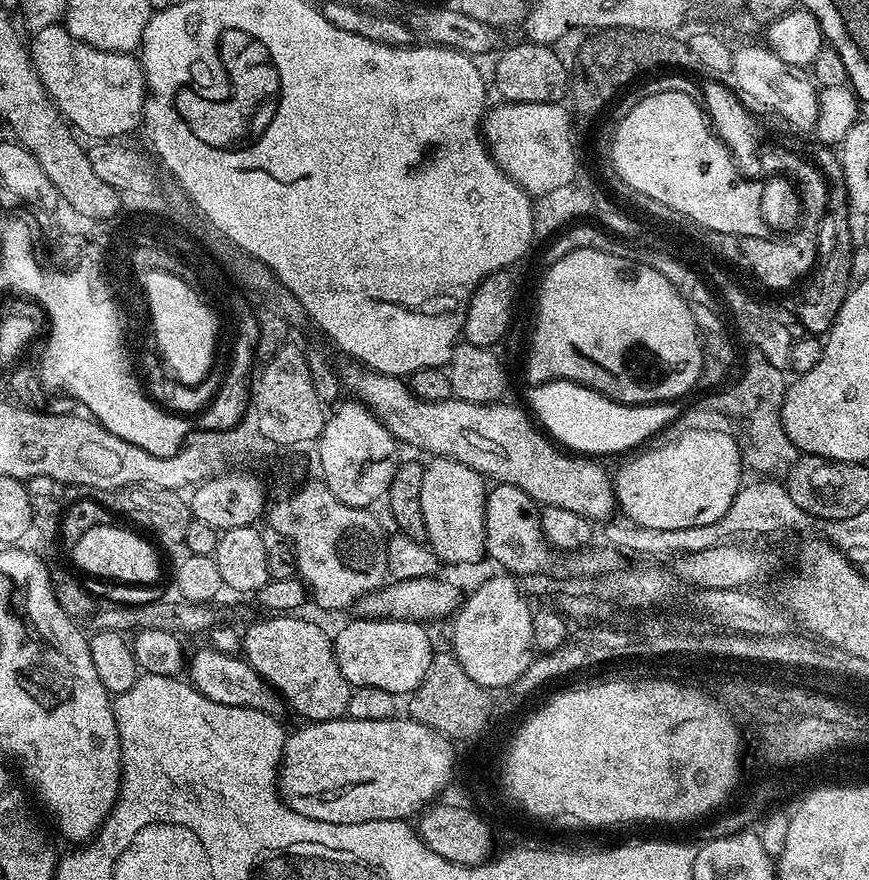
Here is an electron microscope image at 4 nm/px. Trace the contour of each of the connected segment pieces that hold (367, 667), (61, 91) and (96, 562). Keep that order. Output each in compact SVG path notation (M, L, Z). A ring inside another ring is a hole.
M352 618L352 621L334 636L336 661L349 685L352 688L378 686L378 690L397 694L415 692L422 678L426 678L426 670L430 670L434 655L432 640L424 628L427 627L415 620Z
M59 23L48 25L34 32L30 40L35 45L37 64L41 81L48 89L48 95L56 101L65 120L77 133L85 132L96 142L112 142L124 138L127 132L141 127L144 118L144 68L131 52L103 52L69 34Z
M111 523L97 526L95 530L82 534L82 538L78 538L78 542L70 549L73 562L82 571L89 572L92 576L101 576L104 580L121 580L124 584L154 583L160 576L160 556L156 553L157 545L131 527L128 527L129 529L116 527L115 523Z

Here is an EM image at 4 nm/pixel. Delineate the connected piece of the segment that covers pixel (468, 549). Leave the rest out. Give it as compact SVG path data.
M433 457L424 467L421 489L422 514L426 523L427 543L443 563L481 559L485 546L485 502L487 483L480 472L456 459Z

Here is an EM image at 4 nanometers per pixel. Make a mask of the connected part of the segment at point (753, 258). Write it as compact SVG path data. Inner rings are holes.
M803 159L796 164L794 162L790 170L790 179L804 199L798 227L793 231L789 231L783 238L774 238L778 240L772 240L771 235L762 238L739 237L742 255L748 263L747 271L749 273L753 272L768 288L788 288L791 284L796 283L796 285L799 285L811 273L812 266L816 262L816 231L820 225L825 205L823 203L815 204L812 200L823 201L825 199L828 181L816 169L811 159Z

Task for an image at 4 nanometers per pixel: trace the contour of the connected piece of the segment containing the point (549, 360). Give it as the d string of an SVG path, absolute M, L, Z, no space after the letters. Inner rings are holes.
M591 248L590 250L574 250L566 254L558 262L548 264L548 273L540 284L540 297L536 300L536 329L532 332L532 349L528 352L528 365L524 368L524 376L529 385L549 384L555 380L569 380L571 384L580 384L584 388L592 388L602 392L619 404L659 404L661 402L676 402L700 382L700 371L704 365L704 351L700 345L700 335L694 326L694 318L689 301L685 300L676 287L658 270L648 265L642 265L632 260L624 260L621 256L606 254Z

